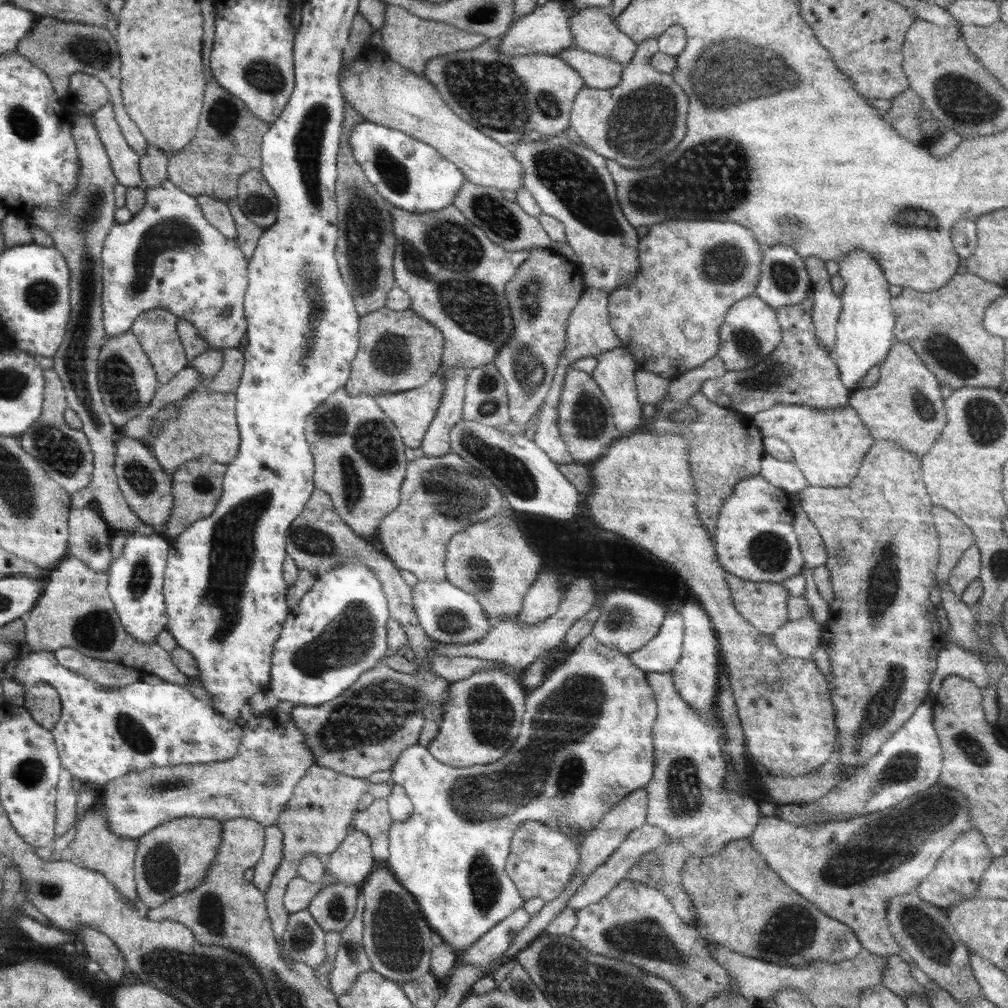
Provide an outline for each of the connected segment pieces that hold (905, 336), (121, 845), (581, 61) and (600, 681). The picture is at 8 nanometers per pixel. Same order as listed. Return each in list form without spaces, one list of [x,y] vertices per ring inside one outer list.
[[[954,273],[948,282],[938,290],[920,292],[912,289],[902,289],[902,292],[891,299],[896,322],[893,333],[897,342],[905,342],[914,349],[921,361],[934,374],[936,380],[943,386],[953,390],[960,387],[990,387],[998,388],[1003,381],[1003,363],[1005,362],[1004,339],[990,334],[983,327],[986,307],[999,296],[1007,292],[1007,288],[988,282],[972,273]]]
[[[99,792],[94,803],[88,806],[79,817],[75,838],[69,843],[63,859],[69,859],[73,863],[77,862],[86,869],[104,875],[127,902],[133,903],[134,898],[137,897],[134,873],[136,845],[137,841],[135,839],[120,838],[111,831]]]
[[[568,47],[554,54],[578,71],[586,87],[609,89],[621,81],[622,63],[578,47]]]
[[[594,636],[582,638],[572,650],[572,654],[554,668],[542,684],[535,688],[525,700],[525,713],[521,720],[521,732],[510,750],[496,762],[487,765],[474,765],[469,767],[453,767],[440,762],[432,753],[420,743],[406,747],[391,766],[391,780],[404,787],[413,804],[413,813],[405,820],[393,822],[389,828],[389,857],[386,866],[398,879],[398,882],[412,894],[420,907],[426,922],[433,932],[442,936],[460,956],[470,945],[473,945],[483,934],[486,934],[502,919],[510,916],[515,910],[523,908],[525,901],[518,892],[516,885],[505,872],[505,864],[511,849],[511,840],[515,830],[524,821],[538,821],[551,825],[552,822],[566,821],[582,838],[593,826],[600,824],[606,813],[614,808],[627,794],[633,790],[645,787],[653,777],[654,771],[654,744],[652,744],[652,726],[656,722],[656,700],[652,688],[648,686],[646,673],[630,662],[628,655],[621,654],[619,650],[598,642]]]

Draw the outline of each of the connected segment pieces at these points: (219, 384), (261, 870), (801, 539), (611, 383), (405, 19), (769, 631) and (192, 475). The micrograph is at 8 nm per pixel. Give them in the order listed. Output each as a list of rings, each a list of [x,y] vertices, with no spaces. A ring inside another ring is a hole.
[[[231,348],[224,350],[222,368],[220,372],[209,381],[208,390],[210,392],[224,391],[236,393],[241,381],[244,366],[244,355],[242,350]]]
[[[278,825],[265,827],[265,845],[260,860],[253,866],[253,883],[264,894],[269,889],[274,872],[283,857],[283,832]]]
[[[798,504],[793,506],[793,529],[796,533],[804,564],[809,569],[822,566],[826,562],[826,549],[818,532],[806,511]]]
[[[620,346],[601,352],[595,358],[597,365],[592,376],[604,397],[609,400],[612,416],[619,434],[629,435],[634,431],[642,429],[640,421],[642,402],[638,400],[634,378],[634,373],[638,370],[638,364],[634,362],[634,357],[625,348]]]
[[[396,4],[386,5],[386,16],[380,32],[383,40],[383,52],[390,60],[397,62],[405,69],[424,75],[425,64],[434,57],[476,48],[488,40],[487,36],[466,30],[460,30],[451,24],[420,18],[409,10]]]
[[[727,573],[725,581],[730,589],[734,610],[758,633],[770,638],[787,622],[790,594],[781,583],[754,582]]]
[[[202,455],[190,462],[185,462],[173,472],[170,479],[174,506],[163,532],[166,538],[176,538],[194,521],[209,517],[214,512],[223,493],[223,478],[226,471],[227,465],[220,464],[209,456]]]

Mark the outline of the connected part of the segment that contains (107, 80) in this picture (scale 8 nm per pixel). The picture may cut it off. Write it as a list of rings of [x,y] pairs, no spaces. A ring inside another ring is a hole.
[[[40,16],[37,26],[23,38],[17,46],[17,53],[33,62],[51,80],[53,89],[59,97],[66,96],[72,74],[83,72],[99,78],[111,94],[115,120],[126,143],[141,158],[146,156],[148,143],[137,125],[128,117],[121,93],[121,56],[115,37],[107,28],[93,24],[68,22],[60,18]]]

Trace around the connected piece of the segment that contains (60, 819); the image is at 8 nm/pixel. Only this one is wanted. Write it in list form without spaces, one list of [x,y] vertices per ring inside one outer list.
[[[62,766],[59,774],[59,781],[57,782],[57,799],[55,800],[57,808],[55,824],[56,837],[70,830],[76,820],[77,795],[73,791],[71,785],[72,777],[74,776]]]

